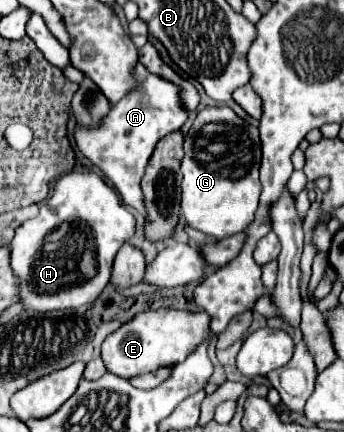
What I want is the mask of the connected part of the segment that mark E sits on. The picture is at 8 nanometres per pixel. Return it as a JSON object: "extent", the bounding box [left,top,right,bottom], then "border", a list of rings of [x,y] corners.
{"extent":[102,308,210,378],"border":[[[160,308],[154,312],[136,314],[130,322],[122,324],[116,332],[112,332],[104,340],[102,360],[108,372],[122,378],[140,376],[164,366],[176,366],[208,336],[210,330],[208,324],[210,324],[210,316],[206,312]]]}

